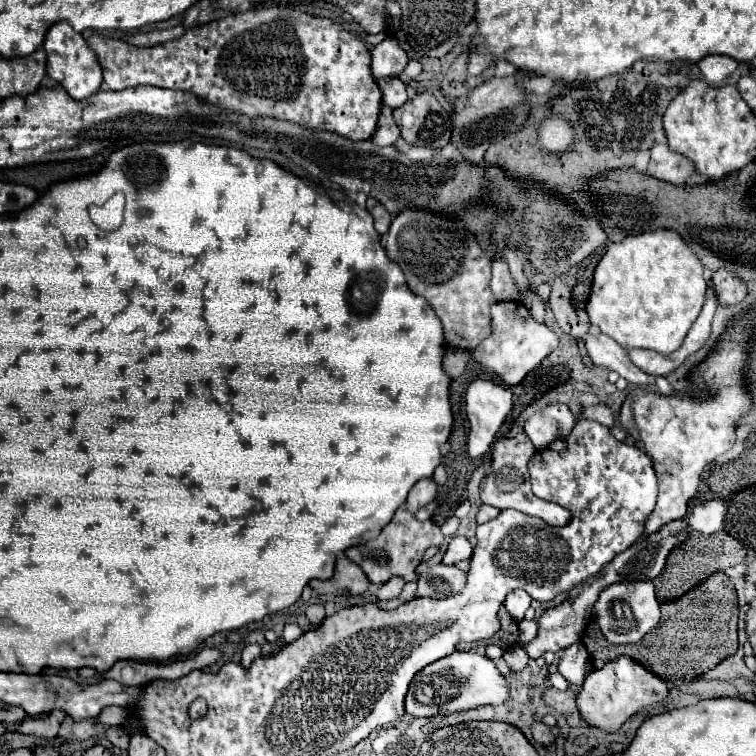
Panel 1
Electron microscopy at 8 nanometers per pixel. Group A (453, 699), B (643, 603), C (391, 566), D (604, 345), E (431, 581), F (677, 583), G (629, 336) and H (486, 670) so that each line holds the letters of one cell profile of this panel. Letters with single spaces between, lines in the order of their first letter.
A H
B
C
D
E
F
G

